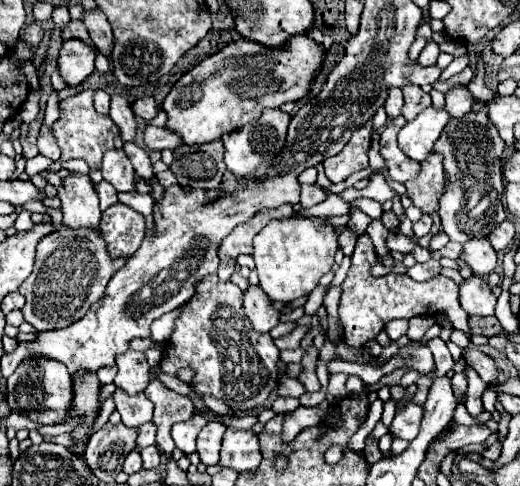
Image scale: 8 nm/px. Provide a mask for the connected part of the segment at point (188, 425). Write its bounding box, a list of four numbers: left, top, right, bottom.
[171,414,207,454]

